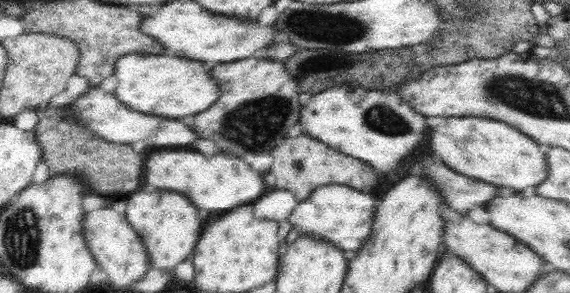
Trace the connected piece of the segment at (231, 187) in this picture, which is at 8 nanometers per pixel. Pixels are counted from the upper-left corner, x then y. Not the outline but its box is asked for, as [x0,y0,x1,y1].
[142,152,268,212]

